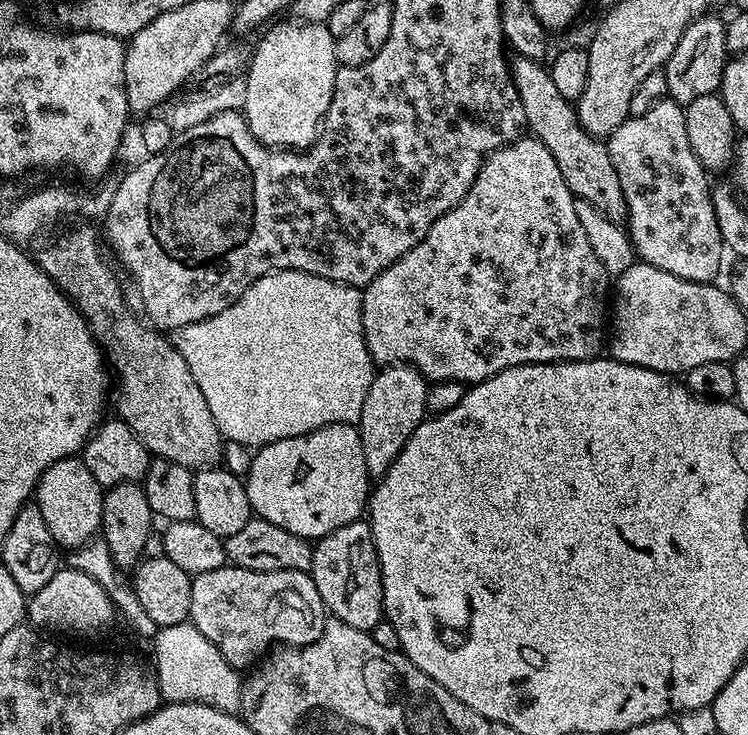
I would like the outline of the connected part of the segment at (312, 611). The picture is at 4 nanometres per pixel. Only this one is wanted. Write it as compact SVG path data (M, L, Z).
M225 566L192 577L190 622L237 670L251 669L273 646L314 642L322 634L325 619L318 586L306 572L251 572Z

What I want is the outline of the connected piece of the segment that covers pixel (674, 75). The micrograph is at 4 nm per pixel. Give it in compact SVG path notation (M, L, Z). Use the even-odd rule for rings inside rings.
M705 14L686 26L682 38L678 38L678 46L674 46L674 54L662 69L668 87L668 96L674 103L687 106L694 98L706 98L717 95L720 91L724 65L730 59L724 33L725 21L719 20L716 14Z

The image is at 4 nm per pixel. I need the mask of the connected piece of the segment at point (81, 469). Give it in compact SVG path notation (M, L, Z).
M67 456L54 462L40 476L34 493L34 503L42 510L42 518L57 546L64 550L83 547L101 531L100 519L104 517L102 502L105 489L86 470L83 459Z

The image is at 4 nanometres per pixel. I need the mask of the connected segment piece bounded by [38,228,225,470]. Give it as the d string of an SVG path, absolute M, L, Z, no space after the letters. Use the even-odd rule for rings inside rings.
M72 228L64 232L53 244L48 244L38 255L41 270L60 287L60 291L79 308L92 331L92 337L106 353L107 363L111 371L120 379L120 389L116 392L115 415L134 430L134 434L142 441L153 457L178 462L178 466L186 466L193 470L211 468L219 465L224 459L224 437L218 426L214 426L214 414L210 414L210 406L206 406L206 398L198 382L194 382L194 374L190 374L190 366L186 366L186 358L182 358L175 343L168 340L163 331L149 326L139 315L135 316L128 308L123 308L124 300L120 297L120 284L112 273L110 265L104 261L104 252L100 249L102 236L92 228Z

